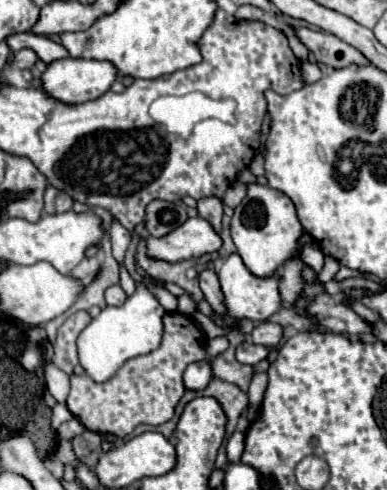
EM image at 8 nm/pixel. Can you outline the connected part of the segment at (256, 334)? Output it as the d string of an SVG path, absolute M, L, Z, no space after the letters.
M261 322L251 332L251 342L267 346L267 348L277 348L281 340L283 340L283 326L273 322Z

